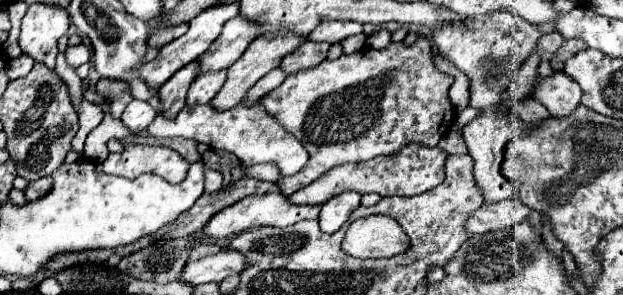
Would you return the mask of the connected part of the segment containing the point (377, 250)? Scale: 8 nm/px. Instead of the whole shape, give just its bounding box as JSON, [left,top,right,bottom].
[342,216,410,258]

